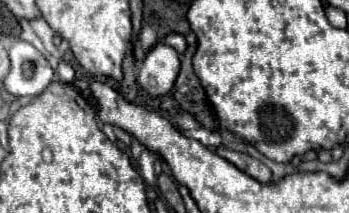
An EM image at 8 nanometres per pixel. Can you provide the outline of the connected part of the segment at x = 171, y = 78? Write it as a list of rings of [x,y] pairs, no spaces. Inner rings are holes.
[[[158,43],[142,61],[138,69],[138,83],[152,97],[164,97],[172,91],[178,69],[180,69],[178,53],[170,45]]]

